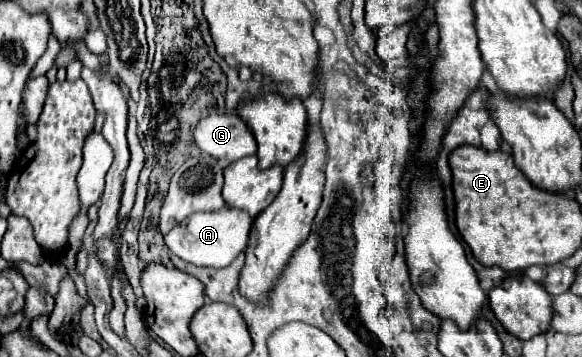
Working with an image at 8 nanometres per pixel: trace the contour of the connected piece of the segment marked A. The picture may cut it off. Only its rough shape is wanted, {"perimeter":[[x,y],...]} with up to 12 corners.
{"perimeter":[[240,208],[190,214],[164,242],[196,266],[226,268],[246,248]]}

